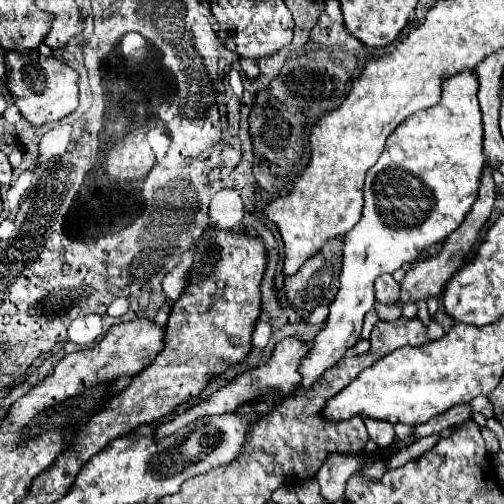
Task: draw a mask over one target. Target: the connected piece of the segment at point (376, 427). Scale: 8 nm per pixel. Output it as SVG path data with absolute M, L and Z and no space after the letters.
M363 418L363 422L369 430L369 438L379 448L387 448L395 442L395 430L393 430L391 422L375 422L375 418Z

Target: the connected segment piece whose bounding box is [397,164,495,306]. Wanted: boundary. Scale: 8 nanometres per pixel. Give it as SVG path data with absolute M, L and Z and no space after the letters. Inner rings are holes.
M485 164L483 168L483 174L481 174L481 186L479 186L479 196L477 196L477 202L473 204L473 208L467 212L467 218L461 222L461 226L451 232L445 242L441 244L439 252L435 256L429 256L429 258L423 258L419 262L415 262L411 266L411 270L405 274L403 282L401 282L401 296L399 296L399 306L403 306L405 302L413 302L417 304L419 300L427 300L431 296L439 296L443 292L443 286L447 284L447 280L461 268L467 252L471 250L471 246L475 244L483 224L487 222L489 214L491 214L491 208L493 208L493 202L495 202L495 182L493 182L493 172L489 168L489 164Z

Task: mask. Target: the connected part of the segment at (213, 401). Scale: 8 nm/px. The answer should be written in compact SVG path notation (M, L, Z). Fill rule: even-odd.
M285 338L283 342L279 342L271 354L271 358L263 364L259 364L259 368L253 368L241 376L237 376L231 384L227 384L225 388L221 388L219 392L211 394L207 400L191 406L187 412L179 414L175 420L171 422L165 422L161 424L157 430L155 430L155 440L163 438L163 436L169 436L173 432L177 432L179 428L185 428L187 424L195 422L195 420L201 420L203 416L215 416L215 414L225 414L225 412L235 412L239 406L243 406L245 402L251 402L263 394L267 394L271 388L279 388L283 394L287 394L293 386L297 386L301 382L301 376L297 372L297 366L299 366L299 360L309 352L309 346L299 342L297 338Z

